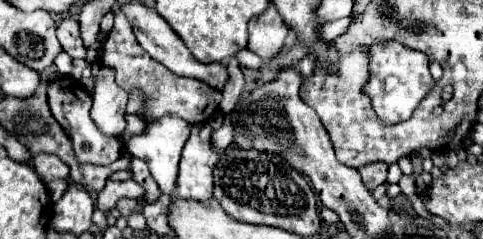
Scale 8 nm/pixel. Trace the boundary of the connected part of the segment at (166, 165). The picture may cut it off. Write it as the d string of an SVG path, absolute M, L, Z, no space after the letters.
M165 114L163 118L155 120L155 122L147 122L147 130L141 136L133 136L129 140L127 150L133 156L139 156L141 160L147 162L151 176L155 178L159 190L167 196L173 198L175 188L177 188L177 174L179 174L179 158L181 158L181 150L183 144L187 142L187 136L191 132L191 124L187 124L185 120L181 120L175 114Z

